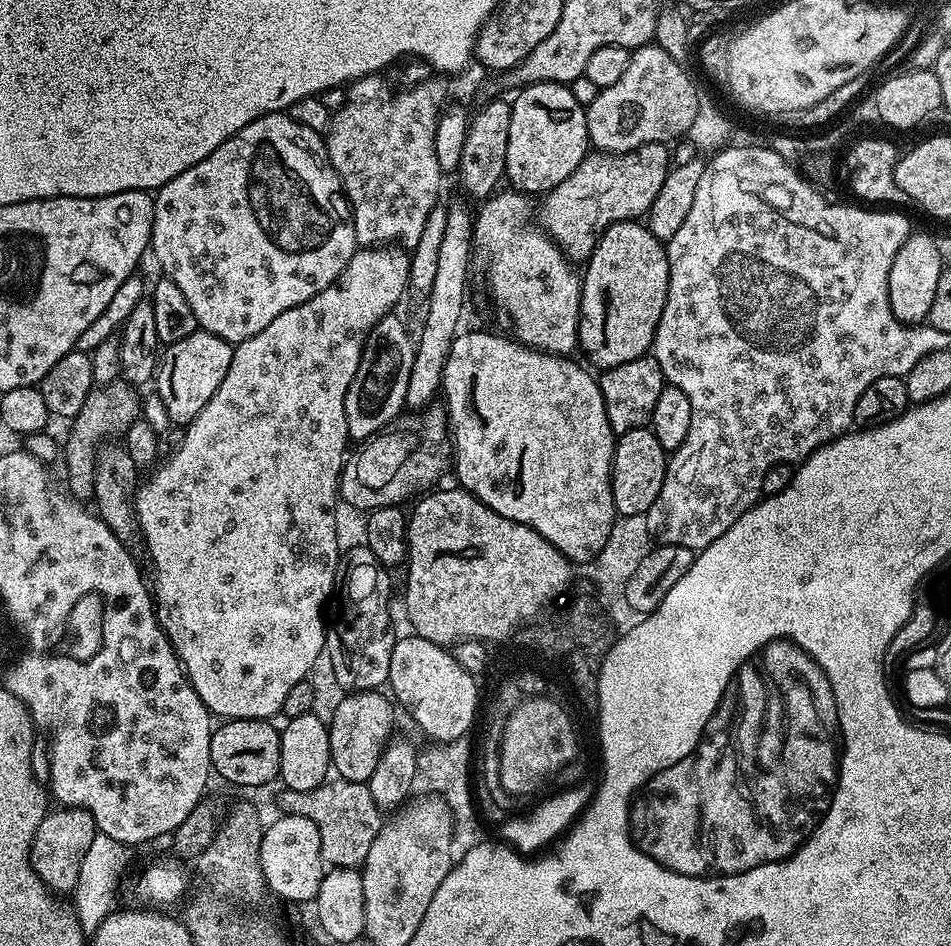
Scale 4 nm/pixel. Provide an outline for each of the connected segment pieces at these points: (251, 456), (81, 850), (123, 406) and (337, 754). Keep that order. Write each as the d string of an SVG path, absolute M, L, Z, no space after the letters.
M396 246L361 247L352 255L350 262L342 270L342 274L338 274L338 278L334 278L334 282L330 282L330 286L326 286L326 290L322 290L318 294L314 294L314 298L310 298L306 302L302 302L298 306L278 314L278 318L274 318L274 322L270 322L270 326L266 326L266 330L254 334L254 338L246 338L241 344L235 345L232 350L230 370L226 370L226 378L222 378L222 386L218 386L218 390L214 390L214 398L210 398L210 402L206 406L202 406L202 410L192 420L192 423L183 429L184 437L181 438L180 445L173 450L172 457L165 464L157 463L151 469L151 471L153 470L152 477L141 488L139 485L135 489L134 513L138 521L138 528L141 533L144 531L144 544L148 547L148 556L152 559L153 566L156 567L152 572L152 576L150 572L150 591L156 609L156 620L160 623L160 628L166 634L166 638L172 644L172 649L176 651L176 657L184 665L184 673L187 674L188 681L192 683L198 698L202 698L202 702L208 707L208 711L212 713L213 717L223 718L224 720L267 720L275 717L275 712L279 713L283 709L286 702L286 694L290 694L290 690L296 683L309 679L310 673L308 671L315 666L316 659L319 656L321 659L325 655L326 605L329 603L332 590L336 586L336 567L339 566L342 555L338 548L337 535L335 533L334 512L342 483L340 471L344 468L344 451L347 450L348 444L350 445L348 427L346 426L346 390L350 390L350 382L354 382L354 374L358 370L358 362L364 349L364 339L368 337L369 330L383 316L389 315L395 309L392 307L403 298L404 292L406 296L406 289L408 288L408 257L409 255L405 251Z
M63 806L49 811L42 826L34 834L32 843L32 869L48 891L53 894L65 892L71 894L76 890L78 872L82 870L82 860L86 858L86 850L90 850L90 842L98 834L94 818L81 808L66 808Z
M117 382L105 388L93 387L92 393L82 402L82 410L72 417L68 432L68 441L62 444L62 465L68 471L67 491L73 497L84 498L91 493L92 479L96 469L94 453L98 445L107 438L120 438L129 426L140 416L140 402L137 393L128 384Z
M380 690L371 692L353 692L345 695L345 700L336 704L332 712L332 720L328 724L330 738L330 754L332 768L341 780L367 782L374 774L375 766L383 753L385 744L390 739L388 732L388 700L389 697Z

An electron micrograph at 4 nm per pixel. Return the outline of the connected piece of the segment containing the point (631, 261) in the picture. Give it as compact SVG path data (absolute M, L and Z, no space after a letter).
M620 220L608 227L599 240L596 248L586 261L582 272L580 289L580 343L588 355L589 365L597 364L603 370L622 366L622 362L630 362L634 358L645 355L652 347L652 339L656 337L658 322L662 318L662 310L666 306L668 293L668 249L643 223L636 220Z

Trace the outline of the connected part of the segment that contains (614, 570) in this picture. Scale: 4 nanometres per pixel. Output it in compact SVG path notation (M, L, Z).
M647 515L643 516L621 516L616 519L614 526L610 530L610 538L606 538L606 546L590 562L592 568L592 584L600 591L598 600L601 605L606 606L607 615L610 617L615 631L623 634L634 630L642 619L642 613L630 606L626 598L628 580L642 566L642 558L651 552L654 547L652 531L648 529Z

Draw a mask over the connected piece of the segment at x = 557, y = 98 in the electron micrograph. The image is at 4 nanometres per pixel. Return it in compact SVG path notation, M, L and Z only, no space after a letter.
M554 82L525 84L519 89L516 100L511 101L510 142L506 142L506 166L504 174L507 183L525 194L547 194L558 182L566 182L574 170L584 161L590 151L588 138L588 113L585 105L580 104L569 85Z

